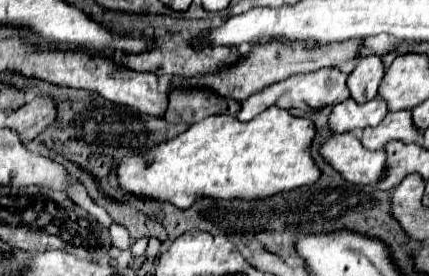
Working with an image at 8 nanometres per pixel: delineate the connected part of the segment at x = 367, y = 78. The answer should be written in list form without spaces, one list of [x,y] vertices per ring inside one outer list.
[[[380,56],[360,58],[354,72],[348,76],[348,82],[346,82],[350,90],[350,98],[358,104],[374,100],[378,96],[378,86],[382,76],[384,76],[384,66]]]

